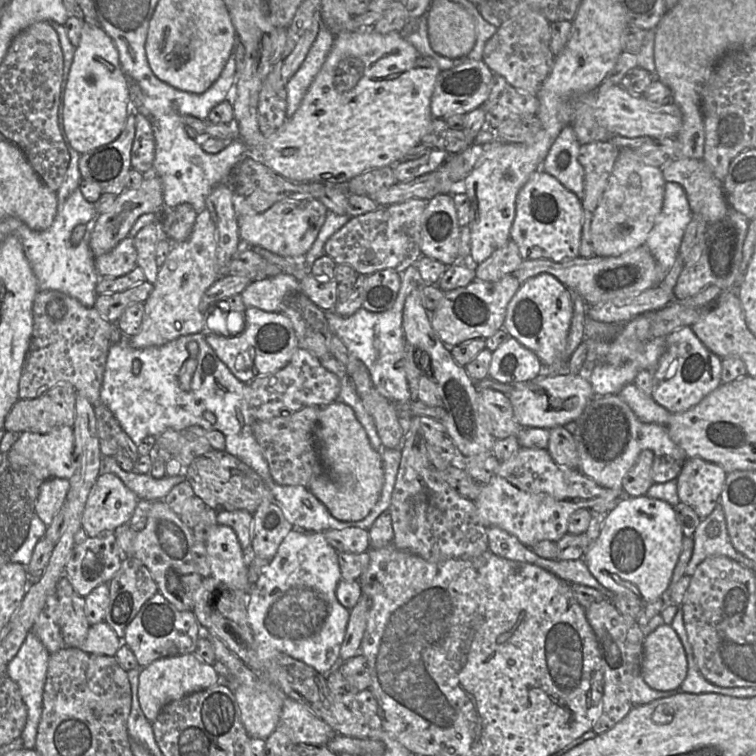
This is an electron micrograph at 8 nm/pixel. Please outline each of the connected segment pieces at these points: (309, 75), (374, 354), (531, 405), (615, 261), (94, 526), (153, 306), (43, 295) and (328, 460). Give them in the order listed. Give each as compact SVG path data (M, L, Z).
M322 25L305 60L290 78L287 89L287 118L299 108L313 80L319 73L335 41L335 34Z
M409 266L401 276L401 288L394 306L385 312L371 312L360 308L353 315L343 317L334 310L325 311L326 319L334 334L347 346L348 350L368 368L377 391L388 400L397 403L412 401L405 372L407 341L403 330L403 309L407 296L424 282L418 268Z
M551 374L528 382L513 384L507 395L516 421L522 428L553 429L576 421L595 397L589 380L580 374Z
M645 246L614 257L585 258L578 256L562 262L554 262L550 259L523 260L520 267L514 272L521 284L542 273L553 275L568 290L577 292L587 305L636 296L659 285L667 274L658 268L654 257Z
M100 473L81 516L81 529L91 538L115 530L131 520L138 497L111 473Z
M204 209L197 214L195 224L193 226L193 229L192 229L192 232L189 238L183 242L171 243L170 252L167 255L164 263L159 267L157 279L155 283L153 284L153 289L150 292L147 299L145 300L145 302L143 303L144 304L144 315L143 315L141 330L137 335L129 338L129 343L132 347L146 348L146 347L152 347L152 346L161 346L172 340L177 339L180 336L202 333L203 328L204 328L204 312L200 310L200 303L201 303L201 300L202 300L202 297L205 291L219 278L218 268L217 268L216 248L217 248L216 226L211 218L209 210Z
M39 290L35 295L32 307L33 331L19 380L20 399L34 399L58 385L70 385L94 406L99 446L104 456L124 453L133 462L140 454L137 446L122 429L113 413L103 403L100 390L103 382L108 351L111 345L110 332L113 324L104 319L94 308L82 305L78 300L57 290Z
M340 400L321 407L314 436L325 472L310 483L310 491L336 519L346 522L364 519L378 501L383 487L381 453L372 447L353 409Z

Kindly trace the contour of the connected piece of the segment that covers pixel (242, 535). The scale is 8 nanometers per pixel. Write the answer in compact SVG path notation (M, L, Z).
M222 510L217 512L217 521L233 529L242 547L245 562L249 566L255 557L252 547L252 514L246 510Z

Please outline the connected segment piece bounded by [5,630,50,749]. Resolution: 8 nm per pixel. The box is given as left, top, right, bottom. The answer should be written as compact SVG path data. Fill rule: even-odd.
M31 630L5 669L5 675L18 685L27 706L28 719L20 737L26 749L35 749L49 655L48 650Z

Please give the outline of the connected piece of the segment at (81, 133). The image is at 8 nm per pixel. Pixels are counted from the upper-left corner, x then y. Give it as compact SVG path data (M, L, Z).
M84 23L64 89L62 82L62 101L65 134L81 155L116 140L129 113L133 113L128 79L121 68L118 50L100 26Z

